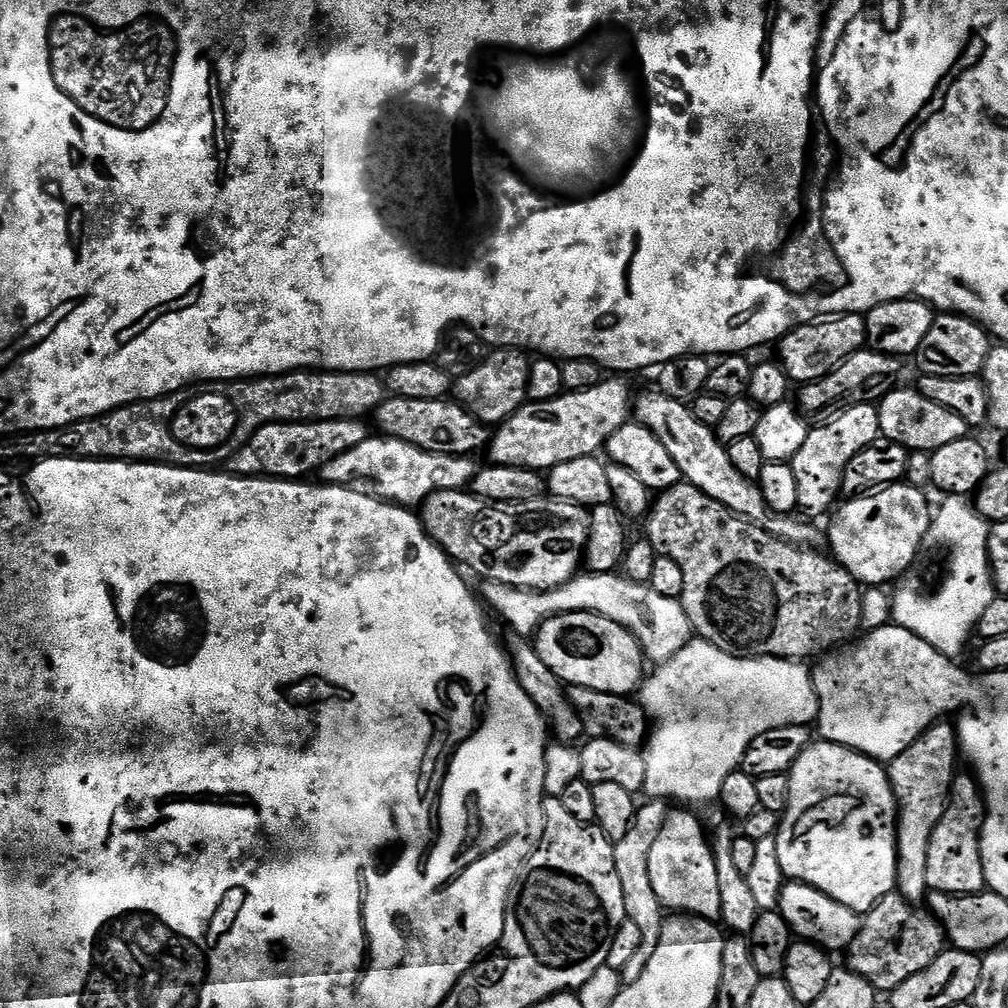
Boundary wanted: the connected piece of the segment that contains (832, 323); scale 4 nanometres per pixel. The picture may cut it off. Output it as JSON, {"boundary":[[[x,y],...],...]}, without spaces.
{"boundary":[[[844,312],[840,316],[816,318],[807,324],[800,324],[785,333],[778,341],[780,357],[778,363],[788,375],[789,381],[797,385],[809,384],[834,370],[850,354],[861,351],[865,347],[864,320],[859,312]]]}

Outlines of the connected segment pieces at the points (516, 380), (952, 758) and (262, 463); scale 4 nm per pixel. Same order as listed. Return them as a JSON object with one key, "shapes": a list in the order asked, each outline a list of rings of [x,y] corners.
{"shapes":[[[[497,347],[489,352],[492,352],[489,356],[487,353],[483,359],[455,377],[454,396],[459,403],[476,413],[481,420],[499,426],[528,400],[530,360],[519,348]]],[[[937,722],[887,765],[898,813],[898,891],[914,905],[921,903],[920,899],[928,892],[928,884],[933,893],[945,892],[948,896],[973,896],[986,888],[980,849],[986,801],[975,775],[960,776],[952,784],[956,776],[956,756],[957,729],[953,725],[951,728],[948,722]]],[[[334,418],[333,420],[282,420],[263,424],[239,449],[235,471],[241,476],[265,478],[304,478],[307,472],[321,469],[338,454],[366,442],[370,429],[363,419]]]]}

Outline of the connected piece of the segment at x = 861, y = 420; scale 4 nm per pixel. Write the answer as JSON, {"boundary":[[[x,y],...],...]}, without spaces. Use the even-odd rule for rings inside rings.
{"boundary":[[[854,404],[837,411],[833,416],[836,416],[833,420],[828,420],[817,428],[815,425],[809,431],[806,442],[802,442],[802,450],[798,450],[798,454],[794,454],[790,461],[794,470],[794,482],[798,484],[799,511],[809,512],[812,516],[833,511],[837,503],[836,496],[840,492],[840,478],[850,458],[854,458],[858,450],[870,446],[870,442],[880,436],[876,404]]]}

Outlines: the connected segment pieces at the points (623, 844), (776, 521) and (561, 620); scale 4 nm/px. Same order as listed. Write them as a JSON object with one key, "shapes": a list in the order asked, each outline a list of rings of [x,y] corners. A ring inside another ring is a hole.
{"shapes":[[[[660,798],[655,799],[649,804],[641,803],[637,807],[636,817],[630,826],[630,834],[626,834],[626,838],[622,838],[616,844],[618,878],[622,878],[622,894],[626,898],[626,910],[628,911],[627,919],[633,920],[642,933],[642,943],[638,946],[638,951],[622,969],[624,984],[633,984],[638,982],[638,978],[642,978],[642,970],[646,970],[650,958],[654,958],[654,950],[658,950],[660,927],[666,919],[658,894],[654,894],[654,886],[650,882],[650,852],[656,839],[660,837],[666,815],[665,801]]],[[[649,390],[649,392],[635,393],[630,404],[630,412],[635,423],[646,426],[662,446],[670,453],[670,458],[678,465],[681,477],[687,483],[694,485],[702,494],[710,494],[718,502],[722,502],[734,514],[744,517],[765,528],[770,534],[782,538],[788,544],[801,546],[816,546],[822,540],[822,532],[803,524],[792,514],[777,514],[771,512],[766,506],[766,500],[762,498],[759,483],[747,480],[738,470],[734,470],[734,462],[730,462],[728,450],[720,443],[713,428],[698,422],[694,418],[691,407],[685,401],[675,400],[666,394]]],[[[564,612],[547,617],[534,635],[542,662],[565,685],[590,686],[627,696],[637,691],[646,675],[646,657],[630,630],[596,612]]]]}

